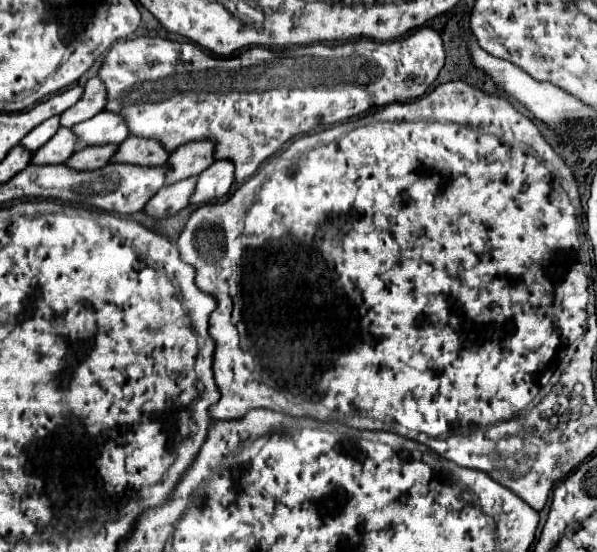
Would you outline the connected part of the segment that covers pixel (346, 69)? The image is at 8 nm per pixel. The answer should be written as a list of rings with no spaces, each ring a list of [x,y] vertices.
[[[421,27],[415,33],[407,35],[405,39],[399,41],[387,41],[387,43],[379,43],[379,41],[371,41],[371,39],[359,39],[359,41],[349,41],[349,43],[341,43],[341,45],[307,45],[307,47],[289,47],[283,51],[273,51],[267,47],[251,47],[247,51],[243,51],[239,57],[215,57],[211,53],[207,53],[205,49],[193,45],[193,43],[175,43],[169,39],[161,39],[161,37],[137,37],[137,39],[127,39],[127,41],[119,41],[111,47],[111,51],[107,53],[101,69],[99,69],[99,77],[107,87],[109,93],[109,101],[107,101],[107,111],[115,111],[121,113],[129,125],[129,131],[133,135],[141,135],[141,137],[149,137],[149,139],[159,139],[165,149],[175,151],[179,145],[187,143],[187,141],[197,141],[197,139],[213,139],[217,143],[215,147],[215,159],[229,159],[235,163],[235,179],[237,183],[243,183],[245,179],[249,179],[259,165],[269,159],[271,155],[275,155],[289,139],[309,133],[317,127],[323,125],[333,125],[339,121],[345,121],[349,117],[361,115],[369,109],[375,107],[383,107],[389,103],[403,103],[409,99],[417,99],[423,97],[425,91],[433,85],[433,81],[437,79],[441,67],[445,65],[445,51],[443,51],[443,41],[439,37],[439,33],[431,27]]]

